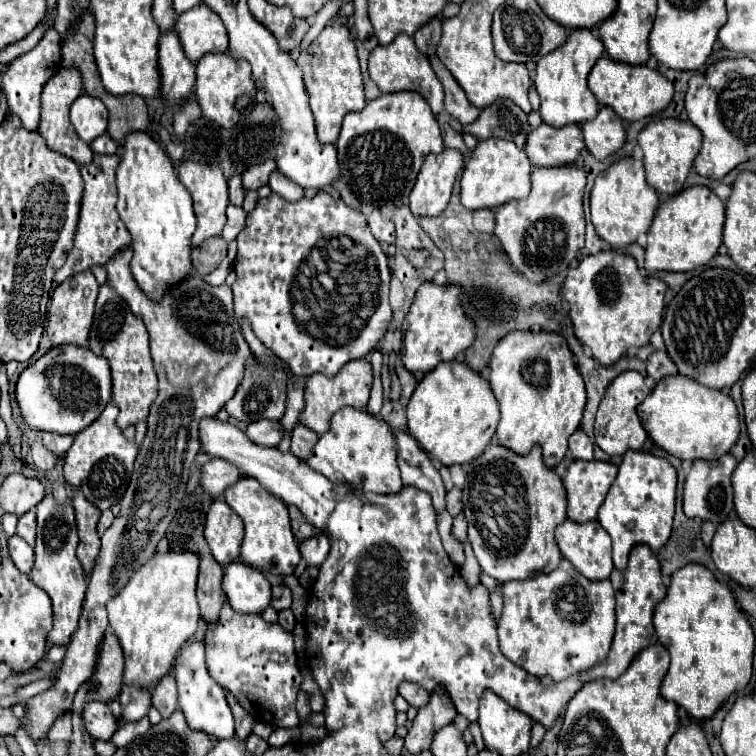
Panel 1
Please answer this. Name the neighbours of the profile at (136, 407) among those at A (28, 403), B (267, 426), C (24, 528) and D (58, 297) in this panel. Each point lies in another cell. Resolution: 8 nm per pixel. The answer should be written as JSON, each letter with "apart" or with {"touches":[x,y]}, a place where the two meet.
{"A":{"touches":[108,366]},"B":"apart","C":"apart","D":{"touches":[93,316]}}

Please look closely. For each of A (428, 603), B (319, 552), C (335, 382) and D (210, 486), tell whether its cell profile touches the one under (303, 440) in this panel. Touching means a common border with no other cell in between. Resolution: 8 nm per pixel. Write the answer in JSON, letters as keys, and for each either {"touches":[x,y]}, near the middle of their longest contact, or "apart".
{"A":{"touches":[297,456]},"B":"apart","C":{"touches":[309,428]},"D":"apart"}

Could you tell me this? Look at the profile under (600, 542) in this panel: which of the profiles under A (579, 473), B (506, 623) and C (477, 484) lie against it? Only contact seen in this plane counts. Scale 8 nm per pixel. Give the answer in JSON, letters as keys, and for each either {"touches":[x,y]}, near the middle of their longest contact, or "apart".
{"A":{"touches":[580,523]},"B":{"touches":[581,573]},"C":{"touches":[555,540]}}

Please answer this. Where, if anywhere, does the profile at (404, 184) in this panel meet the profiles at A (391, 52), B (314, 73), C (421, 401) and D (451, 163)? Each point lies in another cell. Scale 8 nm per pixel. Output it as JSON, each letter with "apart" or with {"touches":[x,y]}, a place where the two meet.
{"A":{"touches":[417,93]},"B":{"touches":[345,116]},"C":"apart","D":{"touches":[420,169]}}

